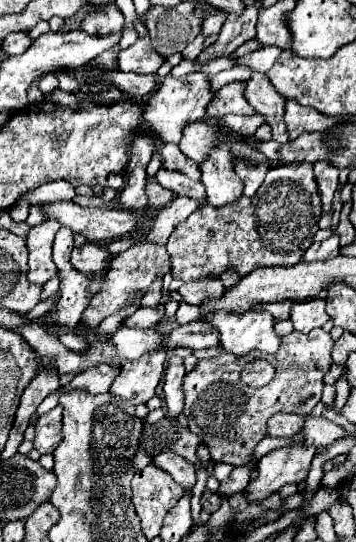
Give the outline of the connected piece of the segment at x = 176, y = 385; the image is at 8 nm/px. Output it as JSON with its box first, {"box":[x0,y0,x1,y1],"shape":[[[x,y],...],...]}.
{"box":[164,355,186,417],"shape":[[[172,355],[168,359],[168,369],[164,375],[164,395],[166,395],[166,411],[170,417],[178,417],[184,409],[184,391],[182,391],[182,377],[186,369],[182,365],[182,357]]]}

